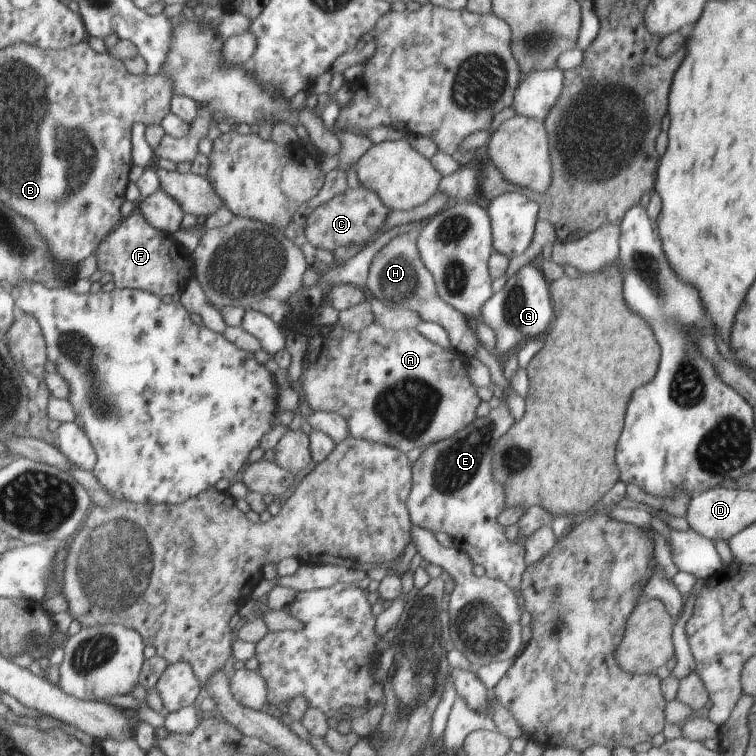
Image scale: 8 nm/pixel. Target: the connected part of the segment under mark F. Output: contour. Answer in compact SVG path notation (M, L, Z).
M138 210L126 218L120 218L120 224L97 246L96 260L97 268L103 274L112 274L118 289L144 290L159 297L181 293L188 280L195 276L192 255L167 232L150 226Z

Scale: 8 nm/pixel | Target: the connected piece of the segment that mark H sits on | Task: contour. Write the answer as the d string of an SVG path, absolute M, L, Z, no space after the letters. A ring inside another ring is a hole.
M399 234L374 255L368 269L366 292L370 297L382 300L393 307L403 306L404 309L416 311L424 322L440 324L446 330L454 351L465 358L474 357L479 346L476 332L470 324L470 320L474 318L464 316L440 298L432 274L420 260L416 240L409 234Z

